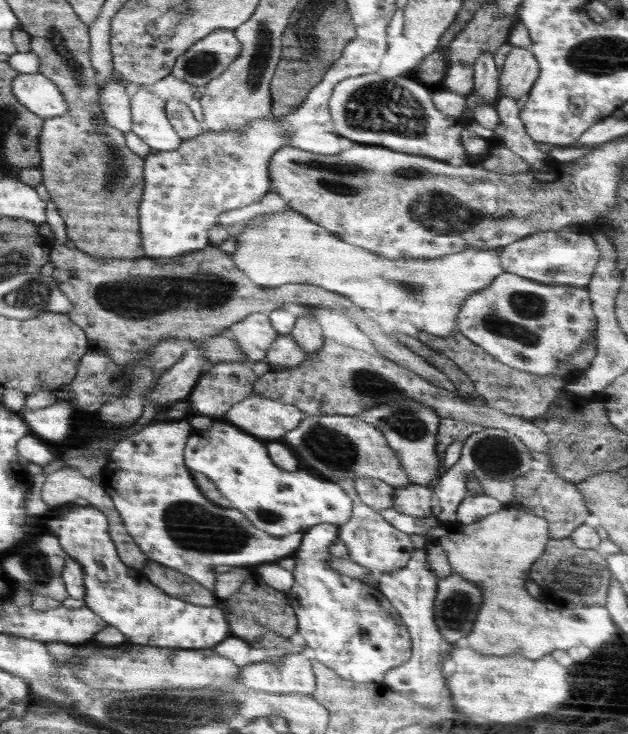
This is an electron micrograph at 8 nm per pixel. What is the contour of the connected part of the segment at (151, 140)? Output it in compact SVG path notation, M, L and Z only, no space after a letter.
M141 86L140 89L131 96L131 131L134 132L134 134L138 134L153 151L157 152L170 152L176 150L181 144L181 138L173 129L170 121L168 121L164 110L166 110L166 100L158 95L154 95L152 91L148 91L146 86Z

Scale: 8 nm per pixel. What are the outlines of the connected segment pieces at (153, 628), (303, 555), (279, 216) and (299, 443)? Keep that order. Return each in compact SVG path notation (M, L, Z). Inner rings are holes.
M77 505L66 515L50 517L47 528L60 538L68 559L74 559L82 567L85 605L122 632L128 643L170 650L212 650L231 636L220 604L202 606L181 601L162 592L141 573L122 563L109 534L108 519L96 507Z
M324 523L310 527L303 533L302 542L300 542L300 546L298 546L297 550L293 553L294 557L296 557L296 566L294 566L294 572L292 572L294 575L294 584L289 591L285 592L286 598L289 600L290 606L294 609L294 613L296 613L297 630L302 635L302 638L306 640L311 658L318 660L320 663L334 670L336 674L345 680L352 680L353 682L358 683L380 682L380 680L382 680L382 678L387 675L387 672L389 672L390 669L402 665L402 663L409 661L411 658L410 634L400 614L398 614L397 610L392 606L392 604L390 604L386 596L380 592L378 587L372 588L372 586L366 586L366 584L362 584L360 580L350 578L350 576L344 576L344 574L338 574L336 570L332 570L332 568L330 568L328 559L334 556L328 552L328 547L338 540L338 529L338 525Z
M295 212L256 215L248 222L248 229L233 236L239 244L232 254L236 268L240 269L254 284L262 288L279 288L286 283L310 283L339 295L344 295L356 308L409 322L419 331L439 337L448 337L458 331L458 312L470 294L488 286L496 276L504 272L500 264L499 250L466 248L458 254L434 259L390 260L358 246L339 240L328 230L318 227L308 216Z
M308 415L280 440L296 453L302 467L310 466L318 470L327 480L338 482L343 478L374 477L391 487L404 487L410 483L398 456L386 443L384 434L356 416Z

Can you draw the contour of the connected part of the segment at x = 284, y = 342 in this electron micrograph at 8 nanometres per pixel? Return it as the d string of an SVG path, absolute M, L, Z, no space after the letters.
M286 334L286 336L278 335L276 337L276 340L270 345L264 359L270 371L278 372L296 368L298 364L304 362L305 358L306 354L294 342L291 334Z

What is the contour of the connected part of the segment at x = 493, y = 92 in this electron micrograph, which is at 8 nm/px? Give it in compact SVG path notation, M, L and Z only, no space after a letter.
M488 49L474 61L474 88L473 93L486 100L487 104L497 102L500 92L499 72L494 64L495 53Z

